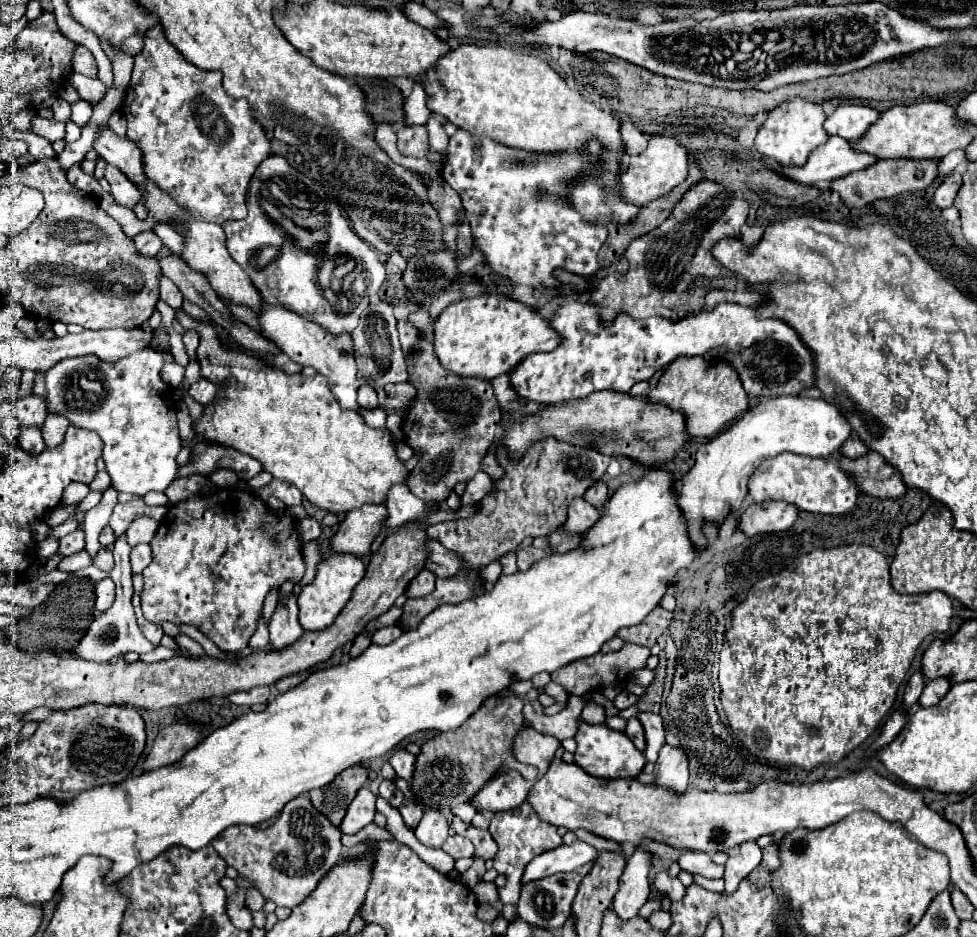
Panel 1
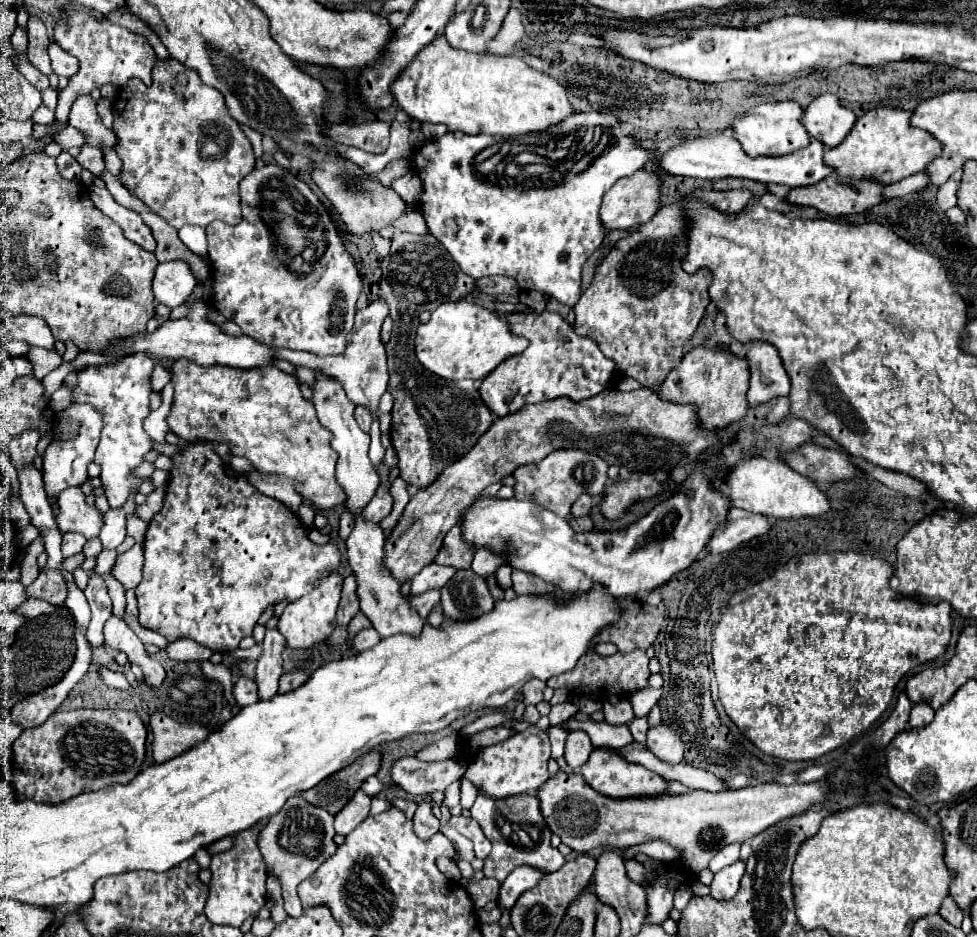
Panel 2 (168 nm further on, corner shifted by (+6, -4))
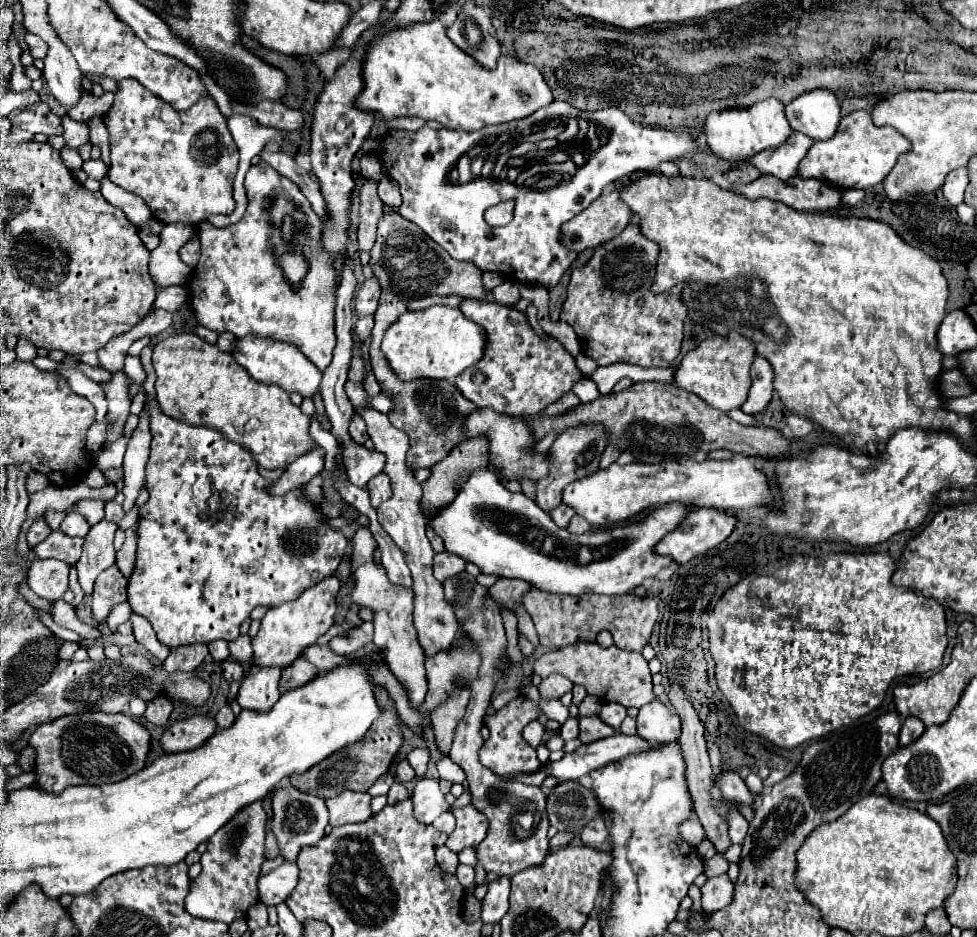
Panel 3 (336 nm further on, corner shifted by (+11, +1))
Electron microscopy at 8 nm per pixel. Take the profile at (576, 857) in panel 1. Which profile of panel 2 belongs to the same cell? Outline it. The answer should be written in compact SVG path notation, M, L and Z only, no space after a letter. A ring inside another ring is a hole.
M527 865L513 869L513 873L505 879L505 883L499 889L499 899L497 899L499 905L503 909L511 909L519 899L519 895L531 889L543 875L545 875L543 871L537 871L535 867L527 867Z

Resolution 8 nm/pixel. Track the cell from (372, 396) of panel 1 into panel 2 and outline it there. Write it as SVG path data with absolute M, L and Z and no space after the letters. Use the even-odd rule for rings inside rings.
M355 407L355 419L357 419L357 425L365 431L365 433L369 433L369 427L371 427L371 413L369 413L369 409L365 409L365 407Z

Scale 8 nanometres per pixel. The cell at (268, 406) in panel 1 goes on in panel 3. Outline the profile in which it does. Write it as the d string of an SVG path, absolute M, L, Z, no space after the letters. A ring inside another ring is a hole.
M174 334L166 340L160 340L152 354L154 372L158 376L156 380L156 396L160 410L174 418L182 420L190 426L206 426L214 428L220 434L224 434L230 442L236 442L244 446L252 458L262 464L268 470L286 468L296 458L308 454L316 440L310 436L310 416L306 416L300 406L290 402L290 396L286 390L282 390L276 384L264 384L256 382L228 352L218 350L218 346L208 344L204 338L196 334Z

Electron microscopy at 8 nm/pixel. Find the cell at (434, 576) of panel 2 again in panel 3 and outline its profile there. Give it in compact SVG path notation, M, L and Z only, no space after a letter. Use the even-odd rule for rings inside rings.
M442 552L442 554L436 554L435 556L435 578L444 582L446 578L450 576L456 576L464 570L466 562L456 556L456 554L450 554L450 552Z

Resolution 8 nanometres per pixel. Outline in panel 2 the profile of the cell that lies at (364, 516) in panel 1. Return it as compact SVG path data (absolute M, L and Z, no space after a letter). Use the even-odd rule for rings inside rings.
M398 466L394 467L390 473L390 483L381 483L381 485L379 485L375 497L373 497L373 499L369 501L369 505L363 509L363 517L365 517L365 519L379 523L383 517L387 517L387 515L391 513L391 509L393 509L393 497L391 497L391 493L389 493L389 487L391 487L393 480L399 476L399 472Z

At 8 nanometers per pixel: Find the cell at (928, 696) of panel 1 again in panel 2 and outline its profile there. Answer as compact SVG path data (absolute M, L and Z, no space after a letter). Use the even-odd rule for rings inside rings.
M917 703L917 705L913 705L913 709L911 709L909 725L911 725L913 729L925 727L925 725L929 725L929 723L933 721L933 715L935 715L935 711L933 711L927 703Z

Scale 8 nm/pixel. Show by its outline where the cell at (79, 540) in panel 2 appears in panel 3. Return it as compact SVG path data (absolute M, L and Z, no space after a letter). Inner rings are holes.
M70 512L66 514L66 518L60 524L60 530L68 536L86 536L90 526L86 524L86 520L78 514L78 512Z

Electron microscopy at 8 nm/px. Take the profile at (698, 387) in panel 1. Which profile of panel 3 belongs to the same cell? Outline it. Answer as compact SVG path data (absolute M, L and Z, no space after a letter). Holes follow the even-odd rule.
M730 334L728 338L708 338L682 358L680 366L676 368L674 382L676 386L682 386L684 390L700 396L712 408L728 414L746 402L750 390L750 366L756 354L754 348L754 342L740 334Z

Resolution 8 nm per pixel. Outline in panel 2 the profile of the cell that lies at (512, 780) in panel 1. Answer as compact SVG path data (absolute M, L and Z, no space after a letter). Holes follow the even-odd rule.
M529 725L525 731L515 733L513 737L497 745L479 749L475 759L467 767L465 777L471 783L475 783L477 789L483 789L485 795L495 799L505 799L521 793L537 793L539 787L549 779L547 771L549 757L551 757L551 745L547 733L537 729L535 725Z

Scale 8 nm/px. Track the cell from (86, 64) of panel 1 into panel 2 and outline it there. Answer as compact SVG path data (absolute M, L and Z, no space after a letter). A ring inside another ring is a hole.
M55 41L49 43L47 53L49 53L49 59L51 59L51 69L53 69L57 75L73 77L73 75L77 73L77 69L79 69L77 59L73 59L73 55L69 55L67 51L63 51Z

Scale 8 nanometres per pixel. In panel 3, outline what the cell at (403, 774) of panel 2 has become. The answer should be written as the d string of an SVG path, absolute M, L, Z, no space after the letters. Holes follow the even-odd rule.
M408 760L398 762L398 766L396 766L396 780L398 780L398 782L410 782L410 780L414 780L414 778L416 778L416 772L414 772L414 768L410 766L410 762L408 762Z

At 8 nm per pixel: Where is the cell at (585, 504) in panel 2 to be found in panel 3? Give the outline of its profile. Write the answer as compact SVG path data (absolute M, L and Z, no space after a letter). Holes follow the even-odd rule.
M560 504L556 510L550 512L552 520L554 520L558 526L562 526L562 528L568 526L568 522L570 522L570 518L572 518L574 514L576 514L576 512L574 512L572 506L568 506L568 504Z

